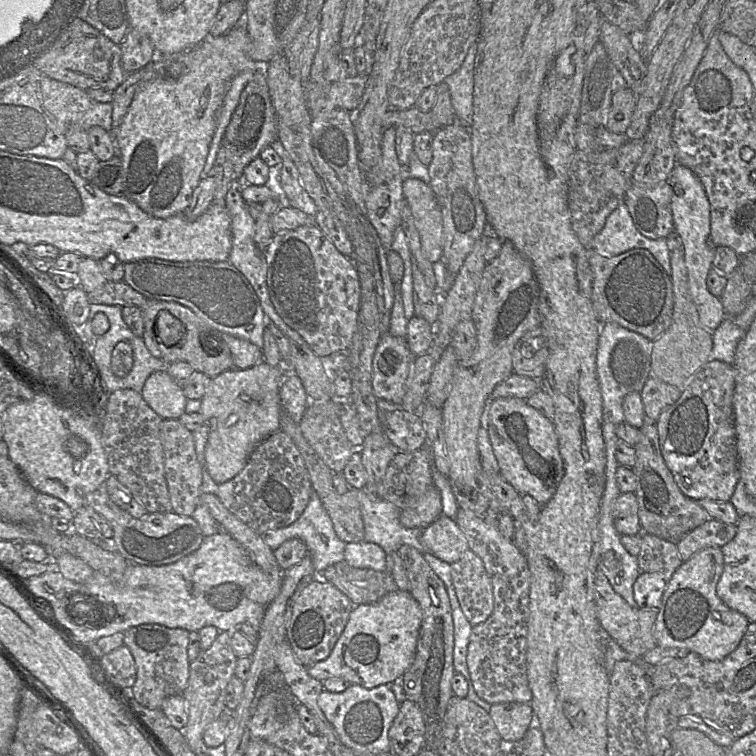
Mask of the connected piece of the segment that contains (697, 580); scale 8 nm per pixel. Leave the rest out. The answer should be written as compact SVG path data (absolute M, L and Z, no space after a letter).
M706 547L680 566L667 581L653 628L656 645L666 648L686 648L701 657L720 661L733 652L744 636L749 620L729 608L716 593L723 572L720 547Z

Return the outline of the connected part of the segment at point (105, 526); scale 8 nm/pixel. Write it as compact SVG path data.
M87 504L74 512L72 527L77 534L93 541L113 537L113 530L109 523Z

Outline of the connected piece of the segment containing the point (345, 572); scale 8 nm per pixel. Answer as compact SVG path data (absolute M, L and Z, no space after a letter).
M346 560L328 566L321 575L342 591L354 605L376 602L398 589L389 570L356 568Z

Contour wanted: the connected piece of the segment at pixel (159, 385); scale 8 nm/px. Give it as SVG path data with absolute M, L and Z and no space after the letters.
M166 370L153 372L146 379L141 391L145 402L162 419L175 419L185 413L187 398Z

